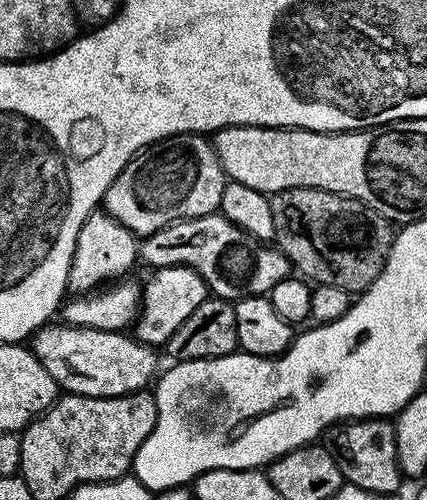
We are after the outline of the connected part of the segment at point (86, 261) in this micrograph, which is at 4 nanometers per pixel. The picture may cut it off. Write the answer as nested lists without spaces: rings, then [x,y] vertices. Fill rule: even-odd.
[[[95,212],[80,224],[80,236],[76,236],[76,248],[72,252],[72,264],[68,268],[67,291],[81,296],[97,291],[115,280],[122,280],[139,261],[139,239],[124,224],[120,224],[110,214]]]

